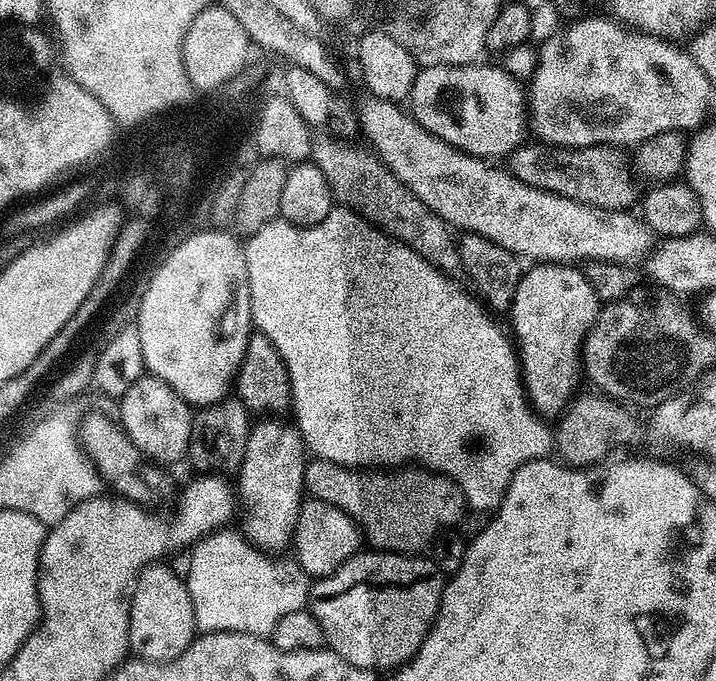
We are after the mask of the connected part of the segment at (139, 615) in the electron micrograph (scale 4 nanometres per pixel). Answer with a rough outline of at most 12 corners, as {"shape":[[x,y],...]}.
{"shape":[[167,563],[140,571],[131,655],[159,664],[198,635],[185,577]]}

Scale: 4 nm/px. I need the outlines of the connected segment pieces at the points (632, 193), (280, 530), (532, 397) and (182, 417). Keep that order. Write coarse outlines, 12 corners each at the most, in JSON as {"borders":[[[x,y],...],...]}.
{"borders":[[[519,144],[514,178],[602,210],[642,188],[619,147]],[[260,418],[240,463],[242,535],[280,554],[306,499],[295,423]],[[540,262],[510,309],[528,403],[577,395],[602,302],[579,267]],[[145,374],[118,423],[161,466],[188,456],[194,412]]]}

